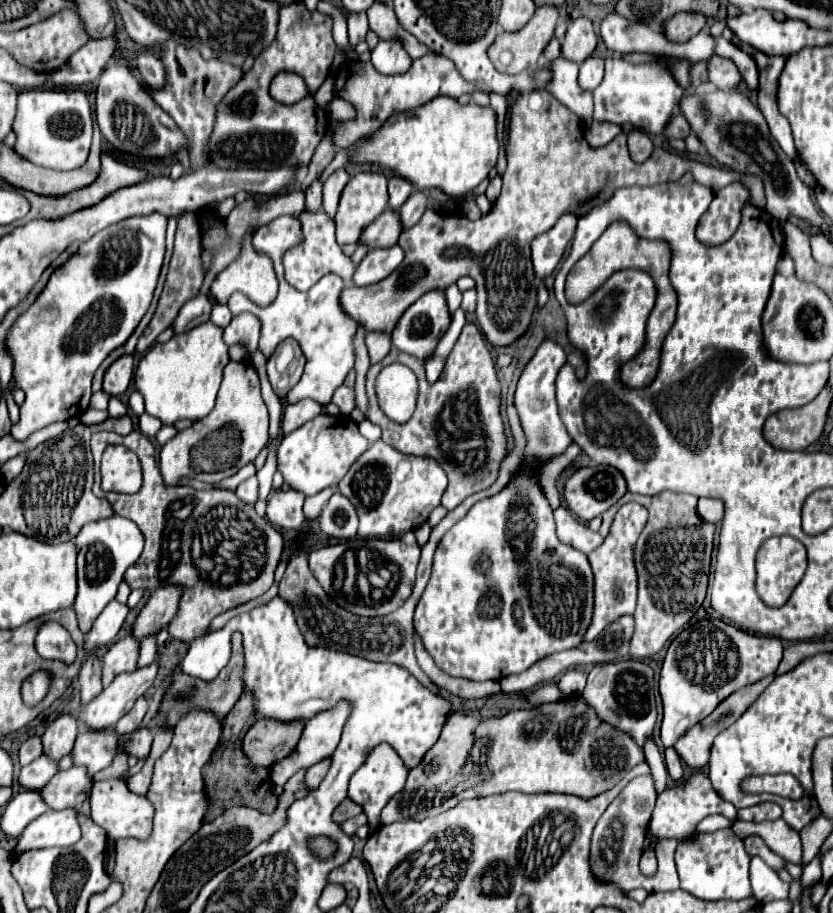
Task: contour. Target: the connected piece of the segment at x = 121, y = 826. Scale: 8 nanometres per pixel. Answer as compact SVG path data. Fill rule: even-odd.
M119 779L95 781L89 801L91 801L93 821L97 825L101 825L113 841L119 841L125 837L145 841L149 837L151 823L153 823L153 803L145 795L137 795L137 793L129 791L129 787L123 781L119 781Z

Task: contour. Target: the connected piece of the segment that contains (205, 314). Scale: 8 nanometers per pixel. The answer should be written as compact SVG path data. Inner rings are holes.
M199 293L197 297L193 297L189 303L183 305L179 317L175 319L175 323L173 323L175 333L185 333L185 331L197 327L201 321L209 321L211 307L213 305L209 303L209 299L205 295Z

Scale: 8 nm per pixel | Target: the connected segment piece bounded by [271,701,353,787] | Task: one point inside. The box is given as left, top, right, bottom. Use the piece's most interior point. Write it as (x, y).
(321, 734)

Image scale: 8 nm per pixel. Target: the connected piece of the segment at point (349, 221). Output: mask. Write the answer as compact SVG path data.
M359 171L357 175L353 175L341 193L341 201L339 201L339 209L337 209L337 217L335 217L335 221L337 221L337 243L339 245L357 243L363 229L369 223L373 223L373 219L387 209L387 201L389 201L387 177L383 173Z

